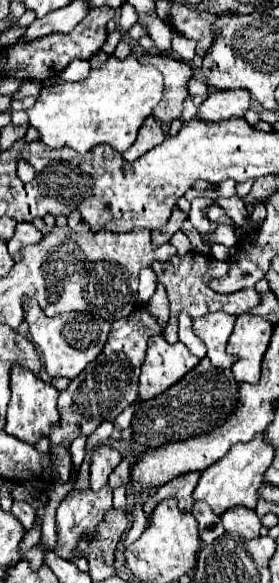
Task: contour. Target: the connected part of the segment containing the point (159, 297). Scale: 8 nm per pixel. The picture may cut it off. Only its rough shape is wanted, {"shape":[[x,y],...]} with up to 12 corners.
{"shape":[[162,283],[156,285],[156,293],[146,303],[150,315],[164,327],[170,319],[170,303]]}

